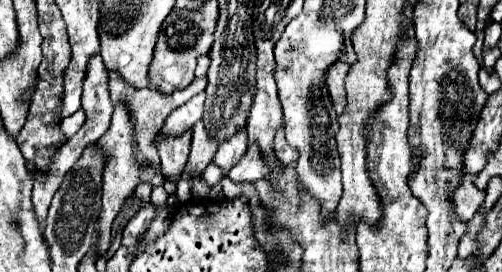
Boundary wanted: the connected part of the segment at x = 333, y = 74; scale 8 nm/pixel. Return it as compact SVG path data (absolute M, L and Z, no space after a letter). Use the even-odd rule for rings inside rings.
M335 62L327 72L327 84L331 92L331 100L335 106L335 112L341 114L345 110L345 76L349 72L349 64Z

